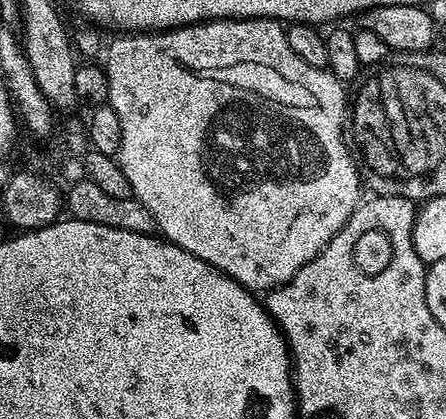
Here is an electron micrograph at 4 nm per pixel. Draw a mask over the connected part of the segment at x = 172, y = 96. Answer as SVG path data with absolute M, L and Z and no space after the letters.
M212 19L212 20L209 20L209 21L207 21L207 22L205 22L205 23L192 23L192 24L190 24L190 26L189 26L189 27L172 27L172 28L170 28L170 30L169 30L169 31L155 31L155 32L153 32L153 33L122 33L122 34L119 34L119 35L118 35L118 36L117 36L117 37L118 37L118 38L119 38L119 39L114 39L114 40L112 40L112 41L111 41L111 43L110 43L110 60L108 60L108 61L107 61L107 63L104 63L104 70L105 70L105 73L106 73L106 90L107 90L107 92L108 92L108 106L109 106L109 107L111 107L111 109L112 109L112 110L114 110L114 112L115 112L115 113L116 113L116 117L120 117L120 129L121 129L121 130L122 130L122 144L121 144L121 145L120 145L120 149L119 149L119 150L118 150L118 154L117 154L117 156L116 156L116 158L117 158L117 160L118 160L118 164L119 164L119 165L120 165L120 166L122 166L122 168L123 168L123 169L124 169L124 179L127 179L127 180L128 180L128 181L132 181L132 195L133 195L133 198L136 198L136 199L138 199L138 200L140 200L140 201L141 201L141 203L142 203L142 204L144 204L144 205L145 205L145 207L147 207L147 209L148 209L148 210L150 210L150 212L151 212L151 213L152 213L152 217L153 217L153 218L154 218L154 226L155 226L155 228L157 228L157 230L158 230L158 231L159 231L159 232L161 232L161 234L162 234L162 235L163 235L163 236L165 236L165 238L166 238L166 239L167 239L167 240L169 240L169 242L172 242L172 243L174 243L174 244L175 244L175 245L177 245L177 247L183 247L183 249L185 249L185 250L186 250L186 251L187 251L187 252L188 252L188 253L192 253L192 254L193 254L193 255L195 255L195 256L196 256L196 257L200 257L200 258L201 258L201 259L202 259L202 260L203 260L203 261L204 261L204 262L205 262L205 263L210 263L210 264L211 264L211 265L213 265L213 267L215 267L215 269L217 269L217 270L218 270L218 271L223 271L223 273L225 273L225 275L227 275L227 276L228 276L228 277L232 277L232 278L233 278L233 279L235 279L235 280L236 280L236 282L238 282L238 283L239 283L239 285L240 285L240 286L242 286L242 287L245 287L245 288L246 288L246 290L247 290L247 291L249 291L249 292L251 292L251 293L259 293L259 292L258 292L258 291L262 291L262 292L261 292L261 293L269 293L269 292L271 292L271 291L273 291L273 290L274 290L274 288L275 288L275 287L282 287L282 286L284 286L284 285L285 285L285 283L286 283L286 282L288 282L288 281L289 281L289 279L292 279L292 278L294 278L294 275L295 275L295 274L296 274L296 273L300 273L300 269L301 269L301 268L302 268L302 267L303 267L303 266L304 266L304 265L308 265L308 261L312 261L312 260L313 260L313 259L315 259L315 258L316 258L316 256L317 256L317 255L318 255L318 254L320 254L320 252L322 252L322 251L323 251L323 250L324 250L324 249L325 249L325 247L326 247L326 246L327 246L327 245L328 245L328 241L332 241L332 237L336 237L336 233L337 233L337 232L338 232L338 231L339 231L339 230L340 230L340 229L341 229L341 228L342 228L342 226L344 226L344 225L345 225L345 224L346 224L346 222L347 222L347 221L348 221L348 217L349 217L349 216L350 216L350 215L351 215L351 213L353 213L353 212L354 212L354 210L355 210L355 209L357 209L357 208L358 208L358 205L359 205L359 203L361 203L361 202L363 202L363 199L364 199L364 194L363 194L363 195L362 195L362 191L363 191L363 192L364 192L364 179L363 179L363 176L362 176L362 175L361 175L361 174L360 174L360 167L359 167L359 164L358 164L358 163L357 163L357 162L356 162L356 159L355 159L355 163L356 163L356 164L354 164L354 159L353 159L353 157L352 157L352 156L350 156L350 151L349 151L349 149L348 149L348 148L346 148L346 143L345 143L345 141L344 141L344 140L342 140L342 106L344 106L344 105L345 105L345 103L346 103L346 106L347 106L347 103L348 103L348 95L347 95L347 99L346 99L346 91L347 91L347 88L346 88L346 87L345 87L345 86L344 86L344 84L343 84L343 83L341 83L341 82L340 82L340 81L339 81L339 80L338 80L338 79L337 79L337 78L336 78L336 76L335 76L335 75L331 75L331 74L330 74L330 72L329 72L329 70L326 70L326 69L323 69L323 68L320 68L320 67L313 67L313 66L312 66L312 65L308 65L308 61L300 61L300 57L296 57L296 53L292 53L292 45L288 45L288 37L287 37L287 36L286 36L286 27L285 27L285 26L283 26L283 24L282 24L282 23L281 23L281 22L279 22L279 20L276 20L276 19Z

